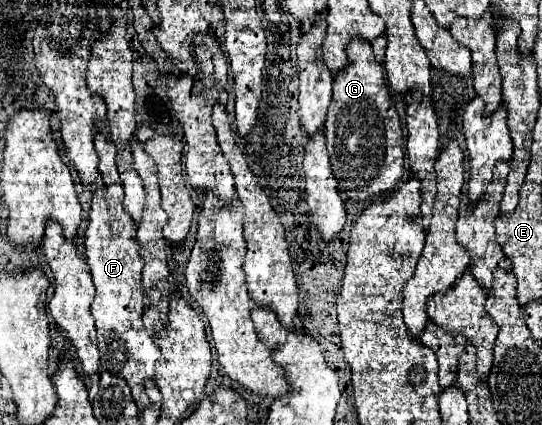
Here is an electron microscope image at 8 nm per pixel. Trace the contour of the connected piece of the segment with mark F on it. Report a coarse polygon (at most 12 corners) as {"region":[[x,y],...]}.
{"region":[[95,135],[105,187],[85,255],[101,363],[145,409],[159,347],[143,327],[137,225],[115,145]]}

